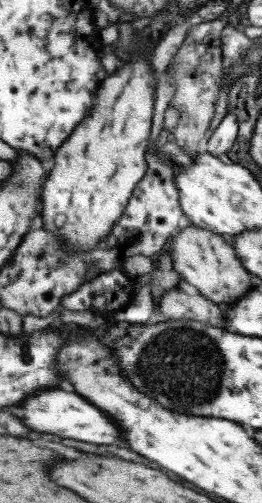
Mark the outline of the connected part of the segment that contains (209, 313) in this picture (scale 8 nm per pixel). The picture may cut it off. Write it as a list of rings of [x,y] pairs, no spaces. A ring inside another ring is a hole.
[[[182,289],[166,290],[160,302],[160,311],[167,319],[200,320],[204,323],[222,323],[222,311],[204,295],[190,295]]]

